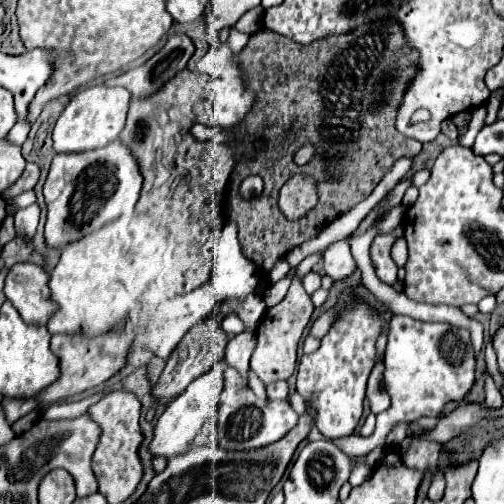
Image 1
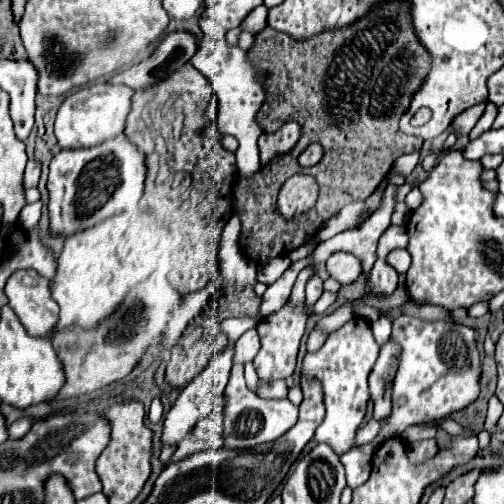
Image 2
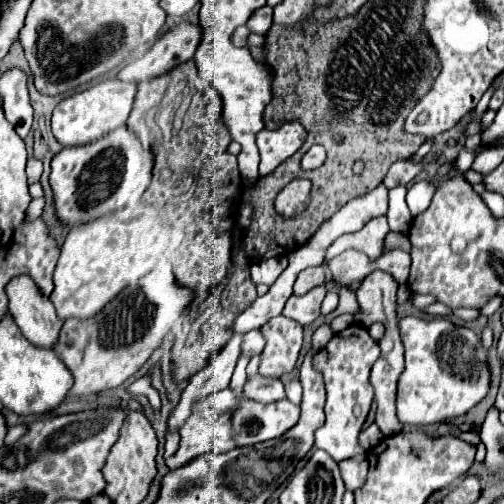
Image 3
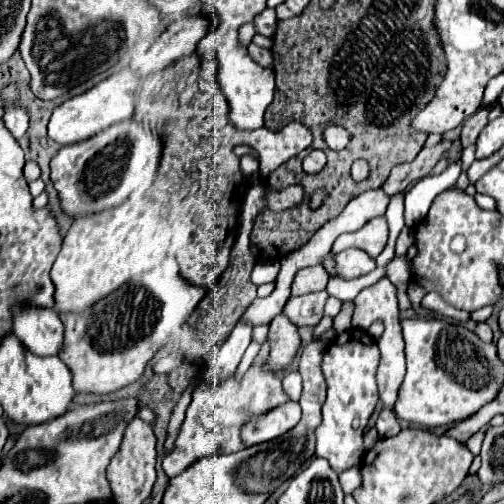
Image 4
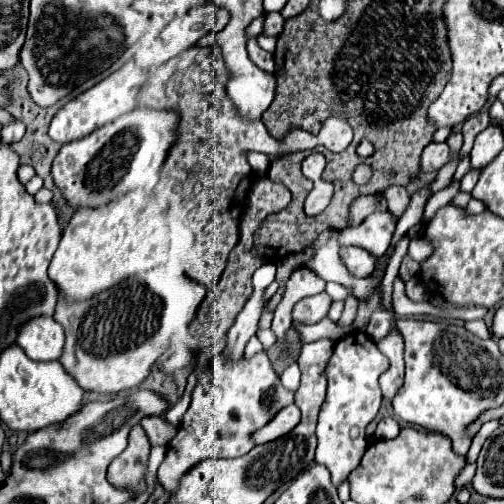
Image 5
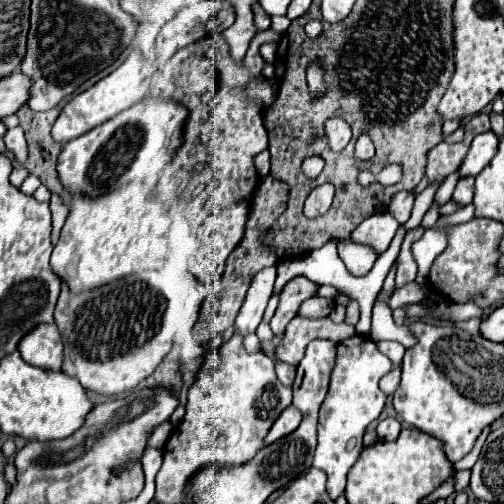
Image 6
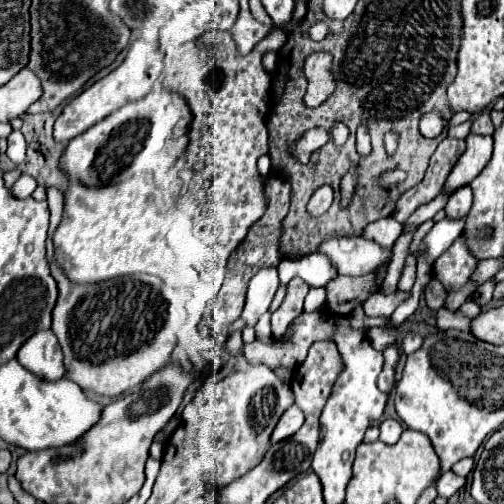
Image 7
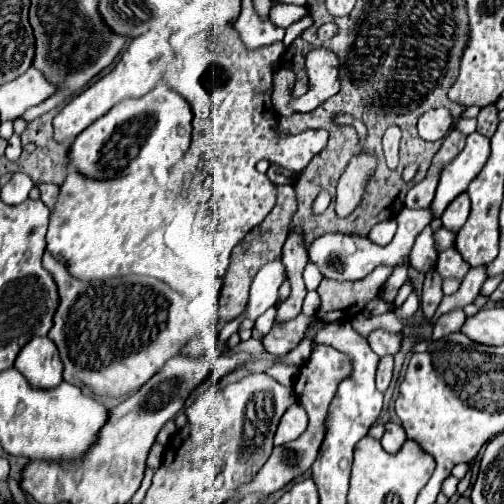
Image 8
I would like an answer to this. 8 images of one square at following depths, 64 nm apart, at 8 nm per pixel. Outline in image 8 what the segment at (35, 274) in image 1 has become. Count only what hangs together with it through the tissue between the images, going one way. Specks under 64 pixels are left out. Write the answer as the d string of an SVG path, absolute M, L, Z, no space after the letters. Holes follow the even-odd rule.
M48 336L30 340L18 354L14 368L34 388L48 390L62 382L62 362Z

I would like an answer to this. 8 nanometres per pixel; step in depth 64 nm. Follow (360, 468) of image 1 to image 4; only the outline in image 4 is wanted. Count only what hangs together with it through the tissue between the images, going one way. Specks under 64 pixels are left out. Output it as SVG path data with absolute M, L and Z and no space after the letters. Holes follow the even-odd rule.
M356 465L348 470L345 470L339 475L339 481L345 495L352 494L352 492L360 486L360 468L361 465Z

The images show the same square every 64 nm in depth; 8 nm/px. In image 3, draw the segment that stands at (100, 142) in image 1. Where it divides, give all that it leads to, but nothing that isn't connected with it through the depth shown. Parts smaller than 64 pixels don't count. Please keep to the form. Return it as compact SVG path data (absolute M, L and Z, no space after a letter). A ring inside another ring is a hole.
M108 78L84 92L64 98L54 108L52 114L50 128L54 138L62 146L80 146L80 144L90 144L92 140L98 140L100 136L108 134L110 130L124 126L134 104L134 94L136 94L136 82L122 82L118 78Z

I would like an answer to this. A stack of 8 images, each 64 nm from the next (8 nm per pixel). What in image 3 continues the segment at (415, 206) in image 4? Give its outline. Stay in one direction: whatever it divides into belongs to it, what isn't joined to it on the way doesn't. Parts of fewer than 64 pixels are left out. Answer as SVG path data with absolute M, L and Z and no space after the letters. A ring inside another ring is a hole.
M480 146L480 148L476 148L474 152L470 152L470 150L466 150L466 148L462 148L462 152L460 152L460 156L458 156L458 160L454 162L456 166L454 166L454 170L452 172L456 172L456 174L462 174L462 172L466 172L466 170L470 170L470 166L472 166L472 160L476 158L476 154L478 152L482 152L484 148ZM426 178L426 180L420 180L416 184L412 184L408 188L408 194L406 194L406 204L410 208L410 214L412 218L416 214L422 214L428 206L430 206L430 200L434 196L436 188L434 188L434 178Z

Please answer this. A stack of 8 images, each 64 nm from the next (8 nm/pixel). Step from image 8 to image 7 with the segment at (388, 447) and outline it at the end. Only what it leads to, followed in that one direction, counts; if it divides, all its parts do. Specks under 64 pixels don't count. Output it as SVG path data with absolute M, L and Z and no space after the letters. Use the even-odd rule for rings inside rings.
M384 420L382 426L380 426L380 440L384 444L396 444L400 440L402 432L404 432L404 428L400 426L400 422L396 422L396 420Z

